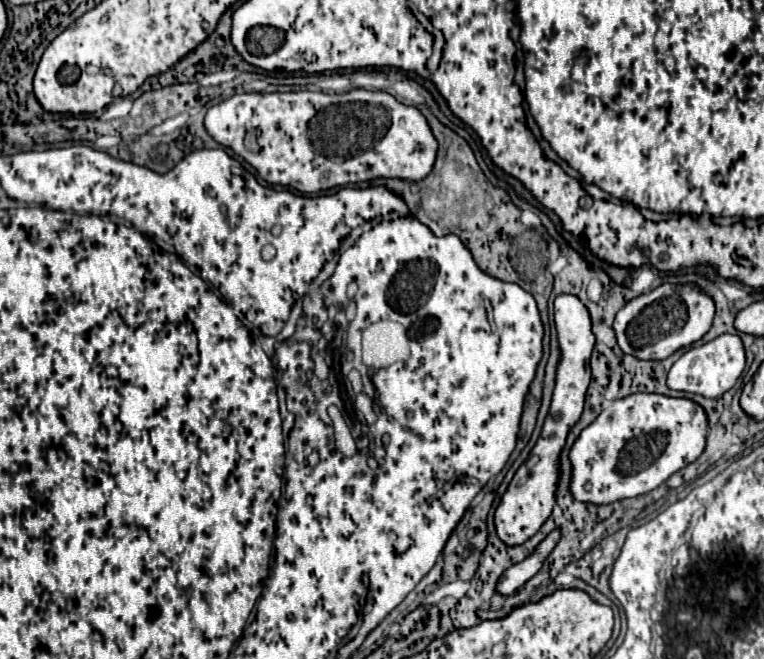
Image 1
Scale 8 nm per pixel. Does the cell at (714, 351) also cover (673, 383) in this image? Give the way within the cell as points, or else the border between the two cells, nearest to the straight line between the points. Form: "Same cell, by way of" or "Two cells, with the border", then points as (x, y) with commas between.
Same cell, by way of (682, 365)

